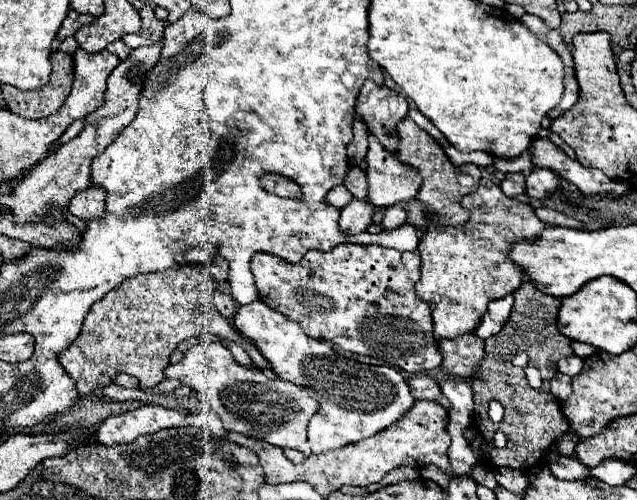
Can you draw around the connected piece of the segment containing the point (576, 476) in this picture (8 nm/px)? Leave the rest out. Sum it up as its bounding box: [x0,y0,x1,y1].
[550,457,590,481]

